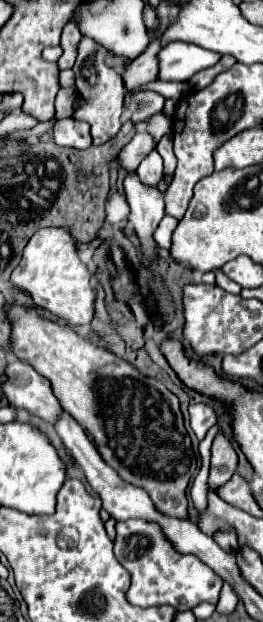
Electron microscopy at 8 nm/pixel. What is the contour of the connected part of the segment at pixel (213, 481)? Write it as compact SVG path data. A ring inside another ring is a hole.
M218 433L212 443L212 463L210 463L210 475L208 475L208 491L216 491L220 485L224 485L236 471L238 455L228 441L226 435Z

